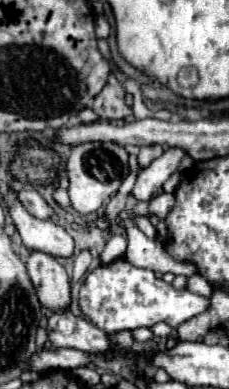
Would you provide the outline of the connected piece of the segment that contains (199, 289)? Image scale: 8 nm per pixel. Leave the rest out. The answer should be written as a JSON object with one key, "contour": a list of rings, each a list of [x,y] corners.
{"contour":[[[199,274],[189,276],[189,278],[187,278],[187,286],[185,286],[185,288],[187,288],[187,290],[193,290],[195,294],[205,294],[205,298],[209,298],[209,296],[213,294],[211,284],[209,284],[203,276],[199,276]]]}

